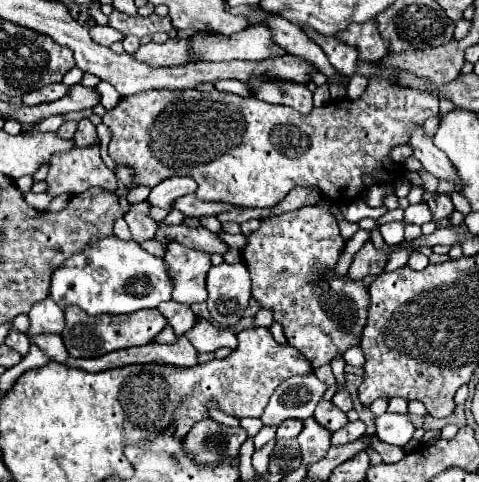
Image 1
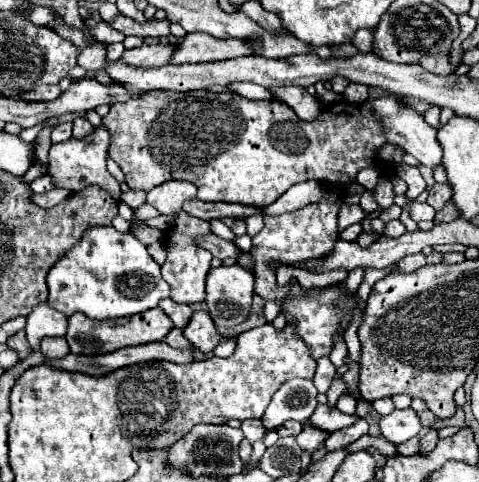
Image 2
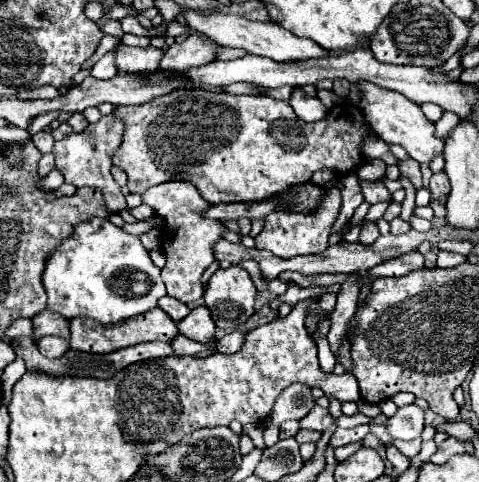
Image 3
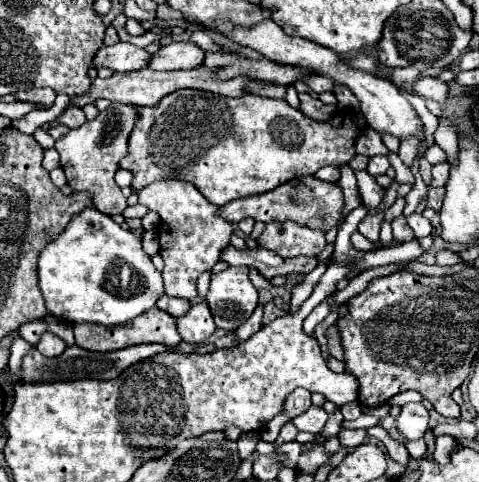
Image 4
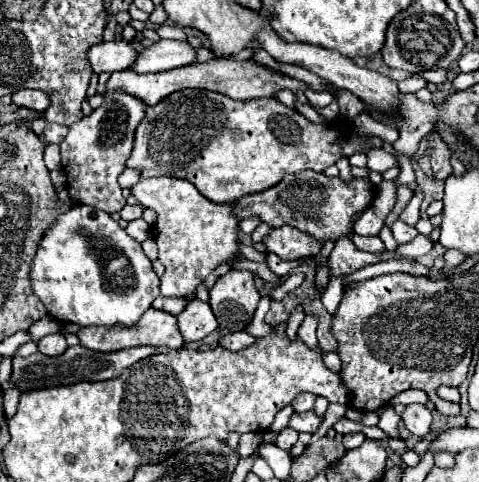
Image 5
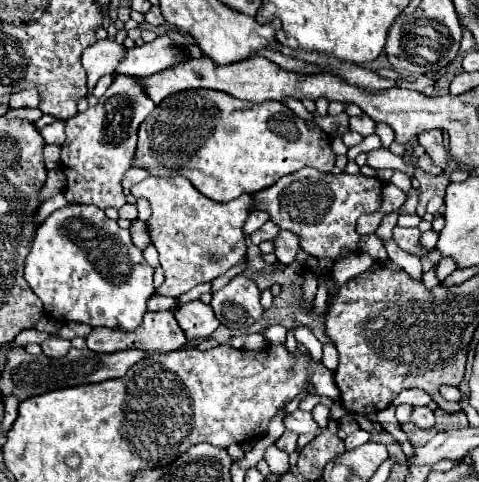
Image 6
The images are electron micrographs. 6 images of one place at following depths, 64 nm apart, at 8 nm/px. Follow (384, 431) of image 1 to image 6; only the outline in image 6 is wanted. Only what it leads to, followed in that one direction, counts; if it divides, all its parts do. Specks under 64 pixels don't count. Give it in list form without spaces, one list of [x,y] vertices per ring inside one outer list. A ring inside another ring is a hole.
[[[416,406],[412,422],[416,424],[416,428],[430,428],[434,426],[434,412],[428,406]]]

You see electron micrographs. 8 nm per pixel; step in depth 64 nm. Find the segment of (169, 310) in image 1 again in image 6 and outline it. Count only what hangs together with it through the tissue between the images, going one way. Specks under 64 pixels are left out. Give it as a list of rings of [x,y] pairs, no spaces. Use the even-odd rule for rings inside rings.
[[[154,294],[150,296],[148,300],[148,310],[150,312],[160,312],[160,310],[174,310],[178,304],[174,298],[166,298],[166,296],[160,296],[160,294]]]

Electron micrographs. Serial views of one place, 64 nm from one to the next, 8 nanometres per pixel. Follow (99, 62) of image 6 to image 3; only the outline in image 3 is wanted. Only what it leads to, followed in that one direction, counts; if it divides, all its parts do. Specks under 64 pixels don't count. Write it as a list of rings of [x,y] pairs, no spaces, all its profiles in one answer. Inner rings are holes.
[[[118,44],[114,50],[114,60],[118,72],[144,72],[144,70],[156,70],[160,56],[164,50],[148,46],[148,48],[134,48],[126,44]]]

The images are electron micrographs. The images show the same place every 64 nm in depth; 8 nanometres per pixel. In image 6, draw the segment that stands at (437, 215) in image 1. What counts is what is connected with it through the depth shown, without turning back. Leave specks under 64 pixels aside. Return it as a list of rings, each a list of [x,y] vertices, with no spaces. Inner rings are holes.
[[[434,128],[434,130],[424,130],[418,134],[418,142],[426,148],[426,152],[432,156],[434,164],[440,166],[442,170],[446,168],[446,162],[448,162],[448,154],[446,154],[446,148],[442,144],[442,130]]]

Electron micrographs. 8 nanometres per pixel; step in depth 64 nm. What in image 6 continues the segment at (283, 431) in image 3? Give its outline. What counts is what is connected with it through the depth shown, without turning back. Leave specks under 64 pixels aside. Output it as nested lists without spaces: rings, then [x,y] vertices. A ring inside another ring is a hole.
[[[286,430],[286,432],[278,438],[276,446],[278,446],[282,452],[292,454],[292,452],[296,450],[296,438],[298,438],[298,434],[296,434],[296,432],[288,432],[288,430]]]

